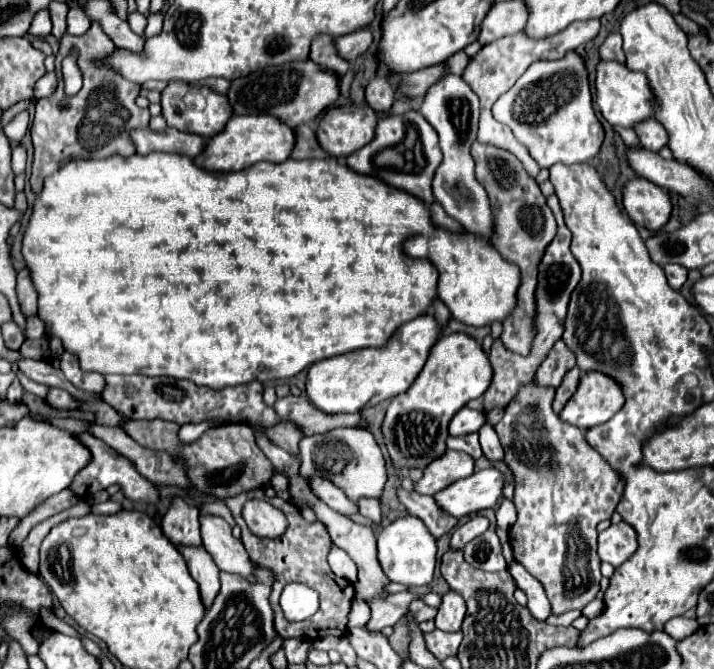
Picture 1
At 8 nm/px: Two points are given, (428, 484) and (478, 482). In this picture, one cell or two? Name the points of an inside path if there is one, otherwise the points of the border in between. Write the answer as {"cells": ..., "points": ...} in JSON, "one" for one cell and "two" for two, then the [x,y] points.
{"cells":"two","points":[[433,496],[436,492],[441,492],[446,486],[470,477],[475,472]]}

